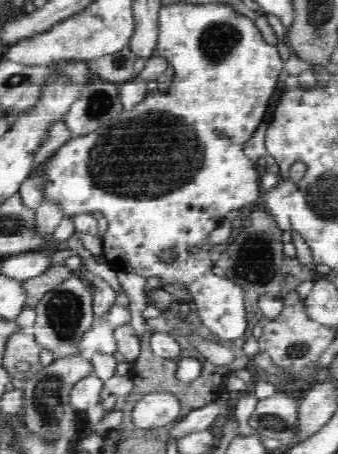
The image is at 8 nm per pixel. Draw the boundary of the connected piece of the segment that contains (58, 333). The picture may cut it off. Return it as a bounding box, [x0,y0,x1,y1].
[31,272,95,360]

